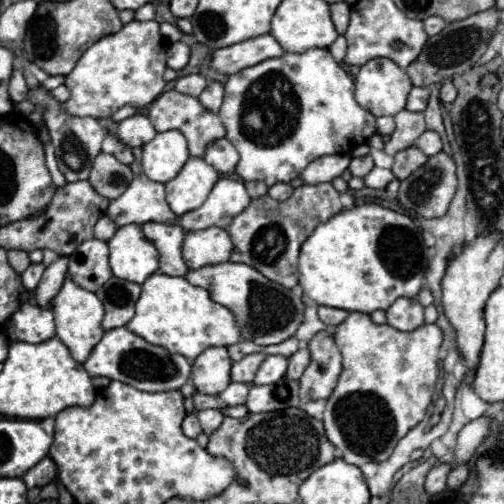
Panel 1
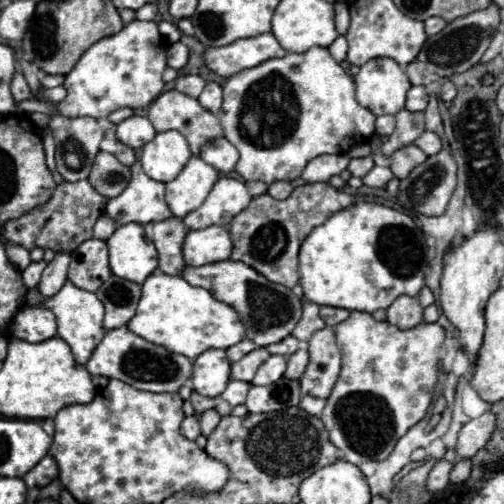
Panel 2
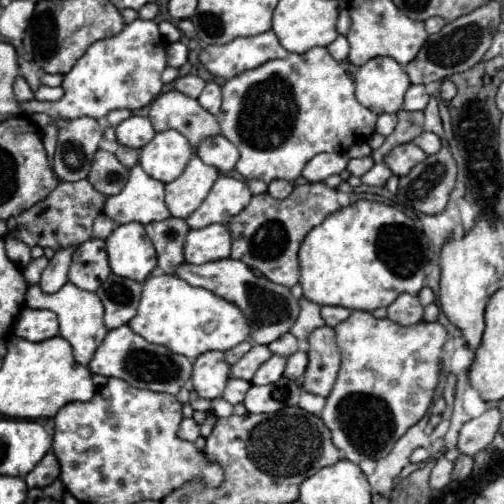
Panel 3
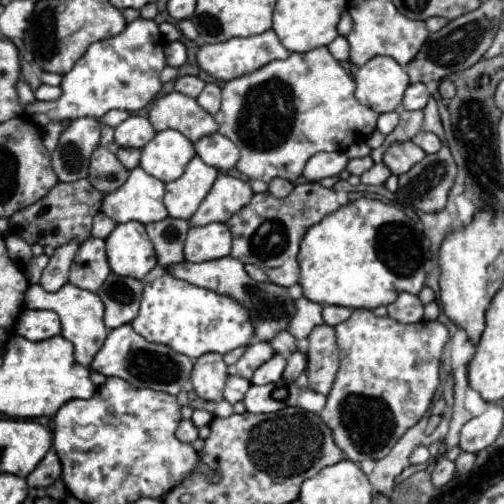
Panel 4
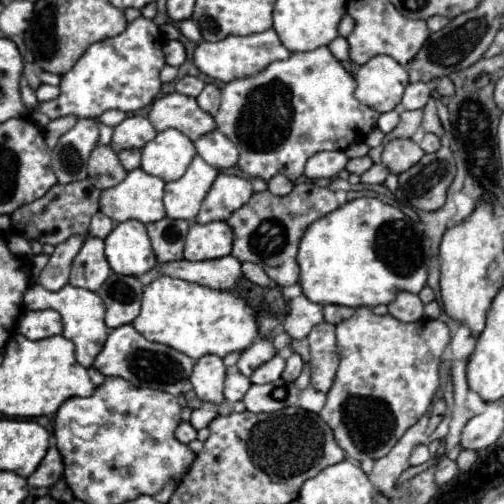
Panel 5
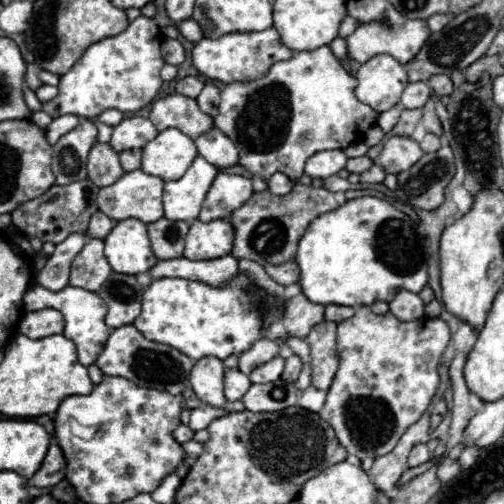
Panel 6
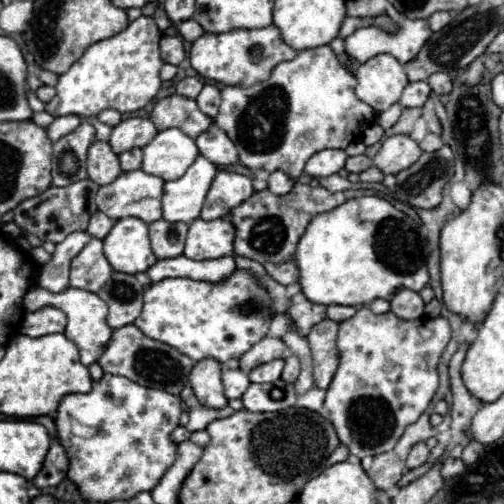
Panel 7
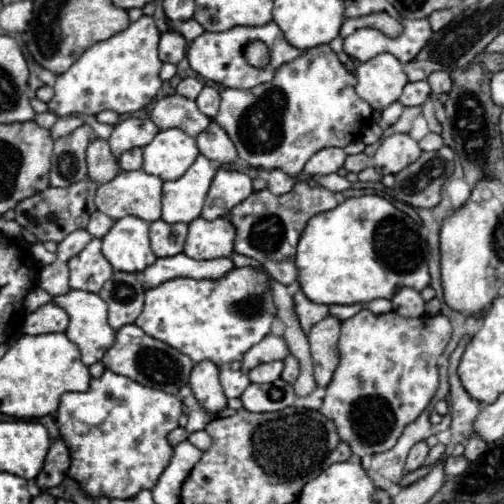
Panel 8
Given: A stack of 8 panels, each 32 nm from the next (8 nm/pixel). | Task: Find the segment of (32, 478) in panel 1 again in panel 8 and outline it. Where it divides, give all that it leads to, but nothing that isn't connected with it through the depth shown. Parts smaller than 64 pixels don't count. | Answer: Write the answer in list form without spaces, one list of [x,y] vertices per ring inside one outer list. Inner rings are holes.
[[[58,438],[50,446],[50,452],[46,456],[46,462],[44,462],[44,468],[38,474],[38,478],[36,478],[38,486],[40,488],[54,488],[54,486],[58,486],[64,480],[64,476],[68,474],[68,468],[70,468],[70,450],[64,444],[64,440]]]

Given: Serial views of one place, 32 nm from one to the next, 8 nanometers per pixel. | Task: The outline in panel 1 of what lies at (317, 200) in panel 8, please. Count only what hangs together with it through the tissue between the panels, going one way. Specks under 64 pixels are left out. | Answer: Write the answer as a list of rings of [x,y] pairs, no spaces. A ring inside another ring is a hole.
[[[304,184],[298,186],[292,192],[292,196],[284,202],[272,200],[268,194],[254,198],[250,206],[244,212],[240,212],[228,226],[228,234],[234,242],[230,260],[256,268],[268,280],[278,282],[284,288],[294,288],[298,284],[300,246],[318,224],[324,224],[342,210],[338,196],[340,194],[332,184]]]

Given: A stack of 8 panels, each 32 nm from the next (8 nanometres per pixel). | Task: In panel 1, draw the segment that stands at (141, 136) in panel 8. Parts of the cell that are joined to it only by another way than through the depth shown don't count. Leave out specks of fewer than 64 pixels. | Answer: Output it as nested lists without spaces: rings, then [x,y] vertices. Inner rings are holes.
[[[134,114],[118,124],[116,134],[118,134],[120,142],[124,142],[126,146],[138,148],[138,146],[148,144],[148,140],[152,140],[156,136],[156,130],[144,114]]]

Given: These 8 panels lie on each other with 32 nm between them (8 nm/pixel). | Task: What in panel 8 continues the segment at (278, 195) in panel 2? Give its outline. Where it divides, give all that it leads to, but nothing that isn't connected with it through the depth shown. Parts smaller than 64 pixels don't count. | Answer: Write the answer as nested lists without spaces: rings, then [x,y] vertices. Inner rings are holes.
[[[272,170],[272,172],[268,174],[268,190],[270,190],[272,194],[286,194],[286,192],[292,190],[294,184],[296,184],[296,178],[288,176],[288,174],[282,172],[282,170]]]

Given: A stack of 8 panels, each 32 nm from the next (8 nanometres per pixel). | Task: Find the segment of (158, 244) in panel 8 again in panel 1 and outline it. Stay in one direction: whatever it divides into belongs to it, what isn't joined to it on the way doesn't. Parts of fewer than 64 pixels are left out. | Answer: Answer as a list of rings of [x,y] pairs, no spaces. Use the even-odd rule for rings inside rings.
[[[148,222],[142,226],[146,238],[154,242],[160,254],[160,270],[168,276],[184,276],[188,266],[182,260],[184,228],[174,222]]]

